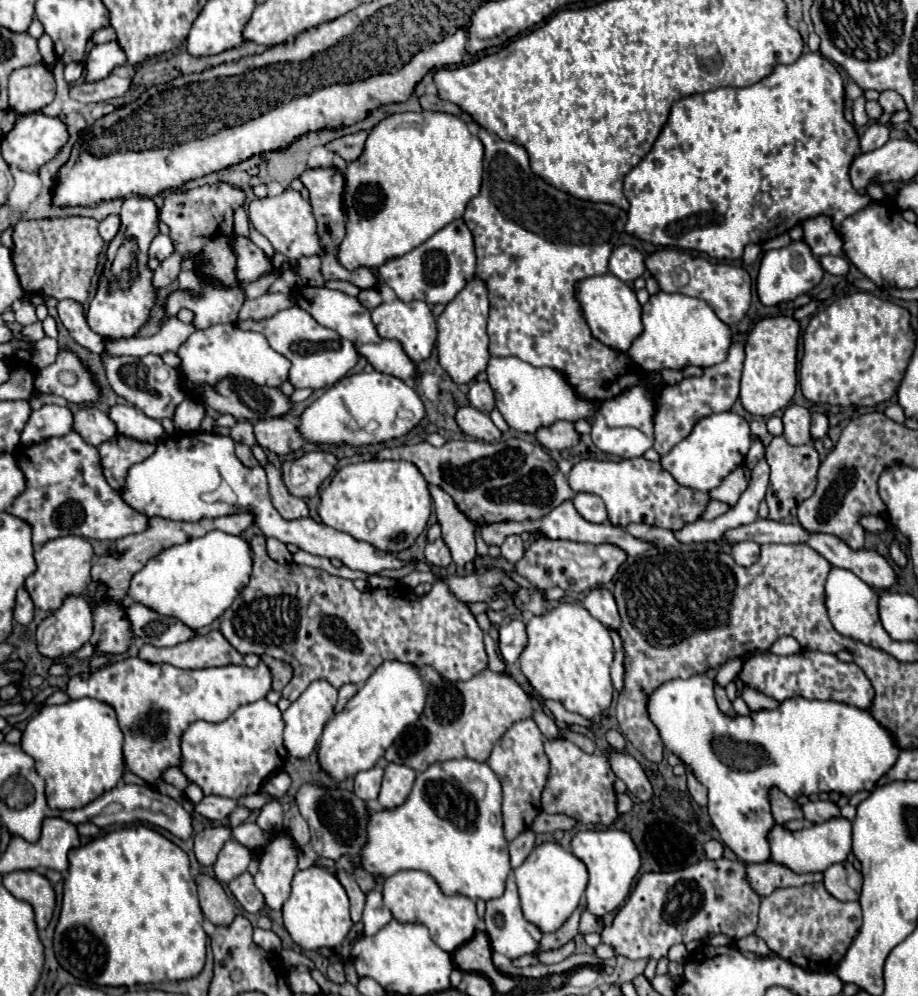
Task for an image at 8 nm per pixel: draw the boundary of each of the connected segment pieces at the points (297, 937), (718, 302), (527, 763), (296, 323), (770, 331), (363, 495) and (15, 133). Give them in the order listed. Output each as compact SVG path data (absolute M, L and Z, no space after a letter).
M320 867L296 871L292 879L292 893L282 907L282 913L284 913L284 927L288 929L294 943L298 943L302 949L308 951L320 947L332 947L332 949L338 947L354 925L350 919L350 905L344 887L336 879L336 875Z
M666 247L648 255L644 263L646 263L646 269L652 273L652 277L658 281L662 291L684 293L684 295L704 299L716 311L716 315L730 327L738 323L750 307L752 279L744 267L720 263L720 261L712 263L704 257L694 257L690 253L684 253L678 249L666 249Z
M522 719L514 723L502 739L496 743L492 755L486 761L494 773L500 777L502 783L502 815L504 815L504 835L512 841L522 831L530 829L534 817L540 811L540 793L544 789L548 777L548 757L544 755L542 747L542 733L532 719Z
M298 305L278 311L276 315L268 317L268 319L240 321L238 327L262 333L274 351L282 353L284 357L288 357L292 361L290 383L296 389L300 389L300 387L310 387L310 389L330 387L336 381L340 381L358 363L358 357L360 357L356 347L348 339L342 339L336 331L318 325L312 319L312 315L306 313L304 309L300 309Z
M766 317L750 331L746 341L744 373L740 383L742 407L758 417L772 417L782 411L796 389L796 345L800 327L792 317Z
M360 461L342 467L320 495L320 523L352 535L356 541L372 543L384 553L400 553L408 549L426 529L432 511L428 483L418 467L408 461Z
M26 113L18 119L16 127L6 137L2 137L2 157L8 165L18 165L22 171L28 173L38 173L38 167L50 161L66 141L68 131L60 119L46 117L40 113Z

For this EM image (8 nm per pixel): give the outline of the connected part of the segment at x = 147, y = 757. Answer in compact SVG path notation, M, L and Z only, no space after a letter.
M128 657L96 669L86 679L74 675L68 681L70 699L92 697L114 707L124 733L124 761L128 769L146 783L160 781L166 767L180 763L180 735L192 721L204 719L218 723L240 705L264 699L270 689L272 673L264 661L256 667L226 665L186 671L166 663L148 663L140 657Z

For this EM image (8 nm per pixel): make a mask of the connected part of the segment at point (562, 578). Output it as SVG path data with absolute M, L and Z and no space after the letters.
M534 539L530 547L524 549L524 557L514 565L516 573L526 577L538 589L560 587L564 591L588 593L590 589L604 587L612 581L618 567L626 561L626 553L616 545L590 545L576 541L552 541L552 539Z

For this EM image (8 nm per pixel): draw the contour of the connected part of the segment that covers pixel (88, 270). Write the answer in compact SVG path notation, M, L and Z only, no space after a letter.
M88 217L68 219L42 219L20 221L12 233L12 259L20 277L22 289L32 295L48 295L54 299L74 299L84 303L90 289L90 279L96 269L98 253L102 251L102 237L98 233L98 221Z

